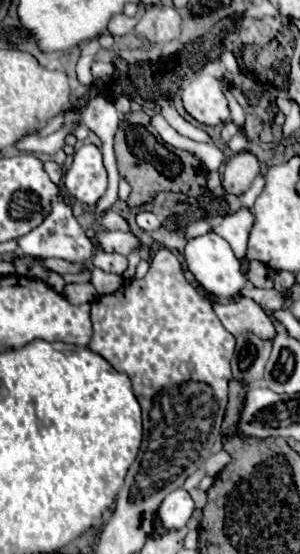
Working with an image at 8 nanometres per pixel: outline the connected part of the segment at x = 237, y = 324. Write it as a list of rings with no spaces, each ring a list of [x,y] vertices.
[[[196,287],[198,293],[212,305],[214,313],[218,315],[218,319],[222,321],[222,325],[226,327],[226,331],[230,331],[232,335],[236,333],[244,333],[244,329],[252,329],[254,333],[260,333],[260,337],[264,339],[272,339],[276,335],[272,321],[268,319],[268,315],[264,313],[264,309],[250,297],[240,297],[238,301],[228,301],[228,303],[216,303],[210,291],[206,291],[204,287]]]

